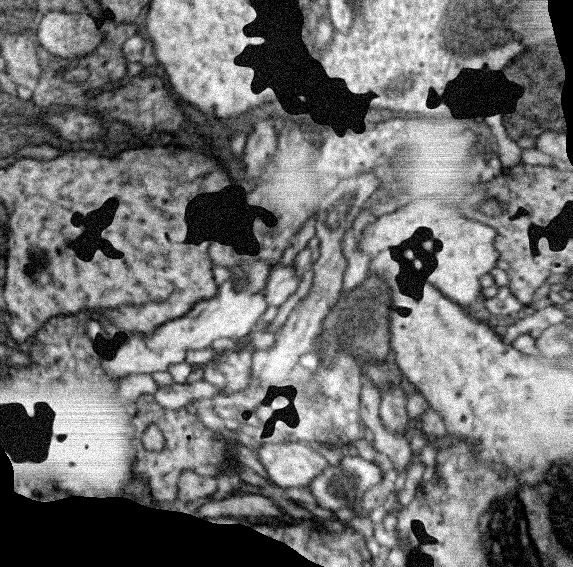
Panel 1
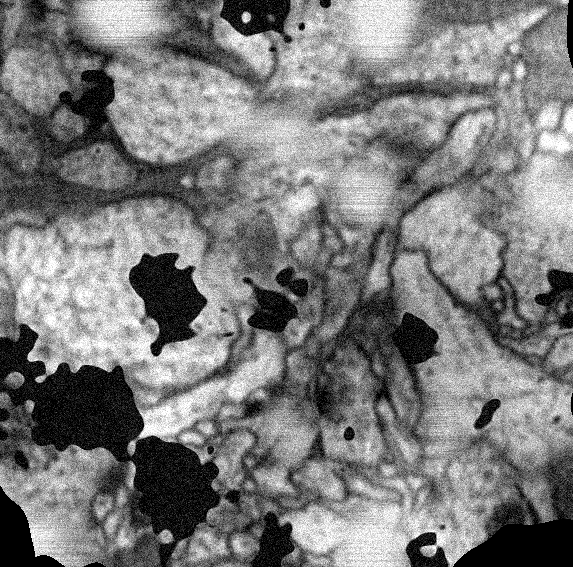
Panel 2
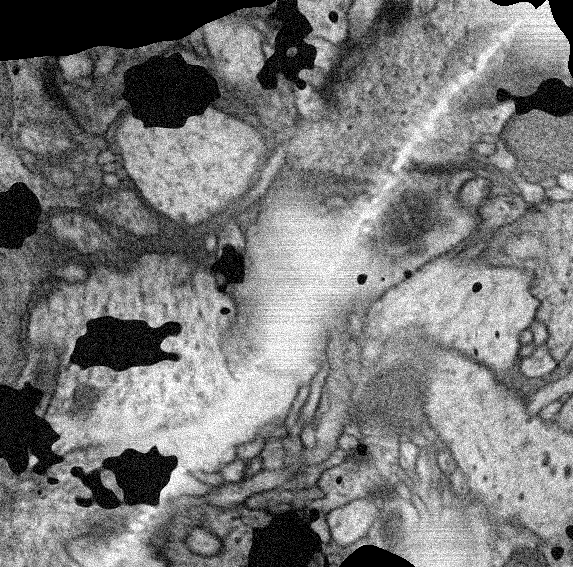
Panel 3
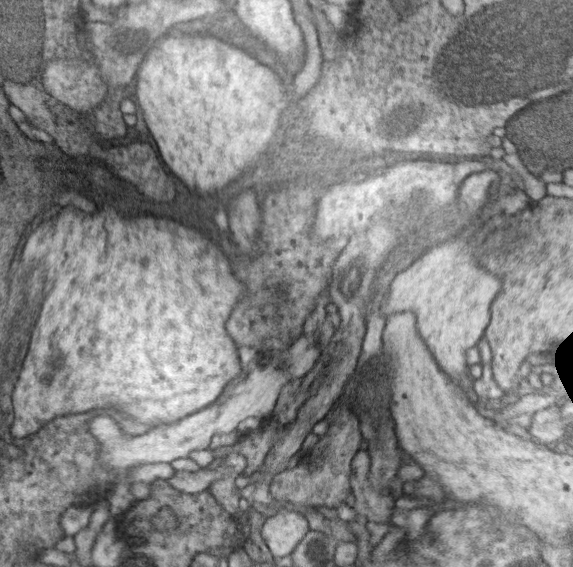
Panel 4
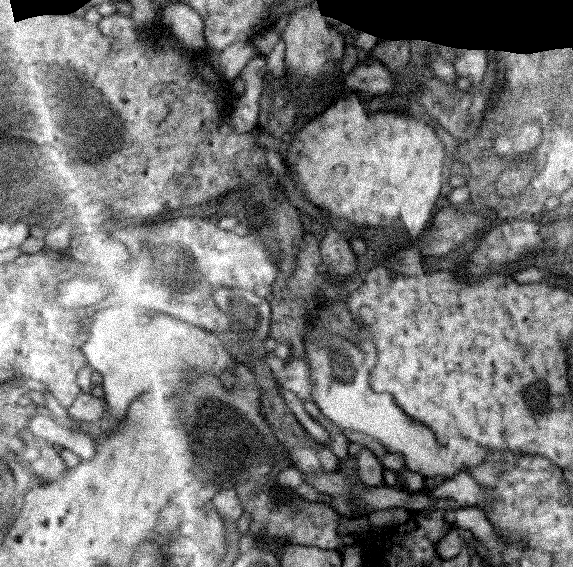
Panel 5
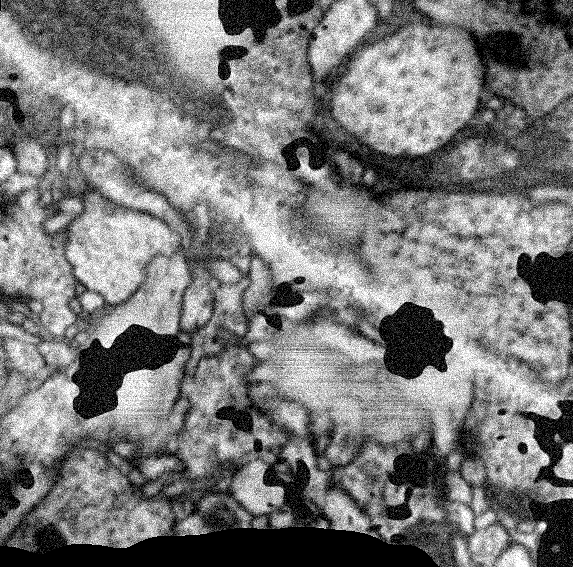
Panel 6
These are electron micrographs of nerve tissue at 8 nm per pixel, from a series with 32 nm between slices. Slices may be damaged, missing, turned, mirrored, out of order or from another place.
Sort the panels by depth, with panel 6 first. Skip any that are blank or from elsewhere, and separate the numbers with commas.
6, 2, 4, 1, 3, 5

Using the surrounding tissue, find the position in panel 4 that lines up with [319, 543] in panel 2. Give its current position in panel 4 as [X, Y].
[284, 543]

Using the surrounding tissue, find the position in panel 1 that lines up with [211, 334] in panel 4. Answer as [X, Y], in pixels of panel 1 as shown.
[190, 251]

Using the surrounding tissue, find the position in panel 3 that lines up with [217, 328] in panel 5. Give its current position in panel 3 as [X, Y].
[369, 294]

